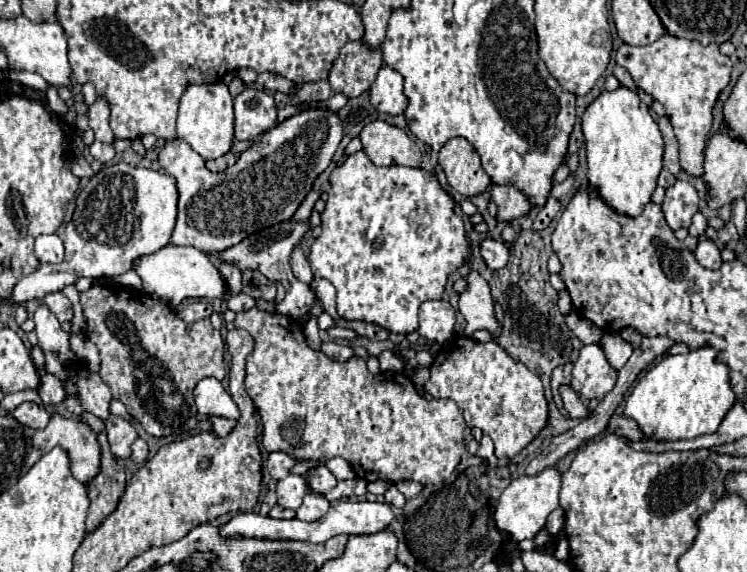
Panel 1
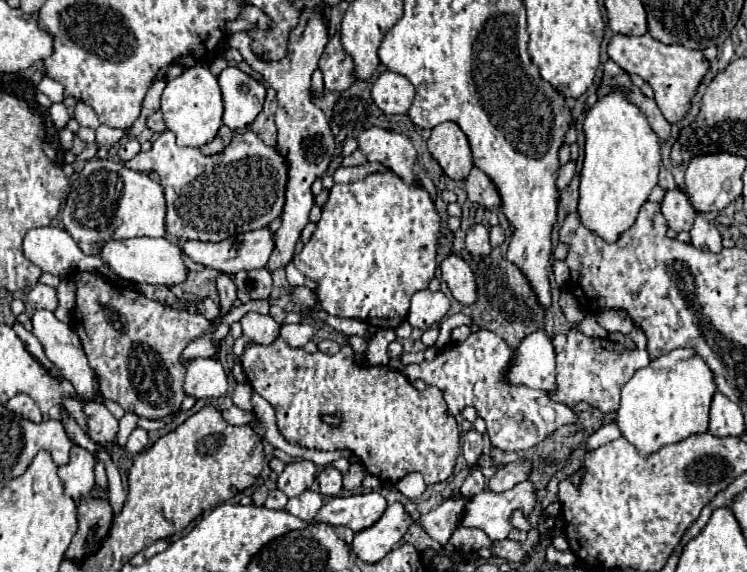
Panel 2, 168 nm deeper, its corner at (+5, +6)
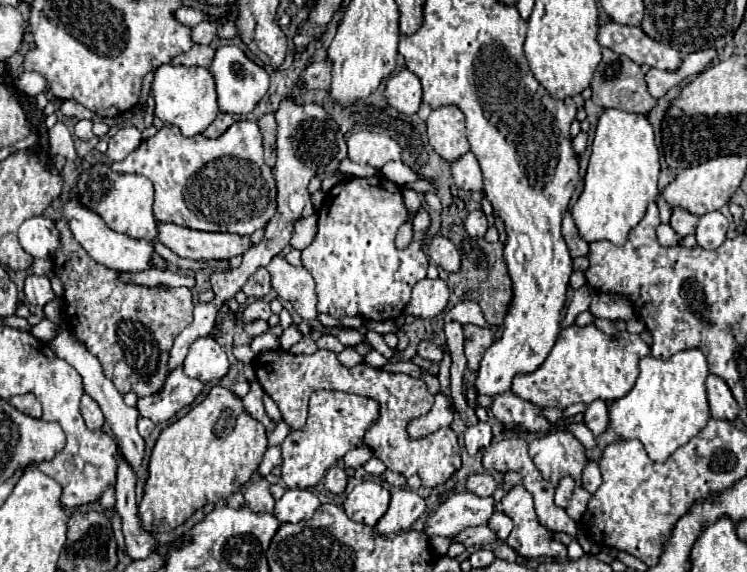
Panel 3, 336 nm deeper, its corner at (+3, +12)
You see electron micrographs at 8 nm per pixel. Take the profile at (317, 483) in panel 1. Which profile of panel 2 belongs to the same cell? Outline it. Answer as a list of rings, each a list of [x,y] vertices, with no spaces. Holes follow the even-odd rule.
[[[326,466],[318,474],[318,484],[324,496],[336,496],[342,490],[342,474],[334,466]]]

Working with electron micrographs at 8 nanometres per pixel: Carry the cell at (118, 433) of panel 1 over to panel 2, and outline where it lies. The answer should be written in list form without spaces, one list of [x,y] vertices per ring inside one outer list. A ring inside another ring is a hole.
[[[96,402],[84,404],[84,414],[88,418],[90,438],[102,446],[114,446],[118,434],[118,420],[114,414],[104,404]]]

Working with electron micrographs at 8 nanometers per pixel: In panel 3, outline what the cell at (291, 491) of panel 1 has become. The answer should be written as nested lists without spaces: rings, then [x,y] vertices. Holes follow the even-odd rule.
[[[316,390],[310,396],[308,418],[300,430],[292,430],[282,442],[282,480],[288,488],[310,488],[316,486],[326,470],[344,458],[348,450],[362,446],[366,430],[378,420],[378,402],[374,398]]]

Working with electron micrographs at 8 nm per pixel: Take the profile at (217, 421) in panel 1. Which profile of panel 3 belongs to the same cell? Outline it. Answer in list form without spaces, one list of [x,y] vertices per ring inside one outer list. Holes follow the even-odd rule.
[[[252,380],[252,388],[250,392],[242,398],[244,402],[244,408],[248,414],[252,414],[258,422],[262,422],[266,426],[268,432],[272,432],[276,428],[276,422],[272,418],[268,418],[266,410],[264,410],[264,404],[262,404],[262,396],[264,396],[264,388],[260,386],[258,380]]]

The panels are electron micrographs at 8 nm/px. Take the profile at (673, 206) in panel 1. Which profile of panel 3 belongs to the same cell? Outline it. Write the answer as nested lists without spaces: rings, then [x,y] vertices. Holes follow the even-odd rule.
[[[676,208],[672,212],[672,220],[670,220],[670,226],[676,230],[678,236],[688,236],[688,234],[694,234],[696,230],[696,224],[698,224],[698,216],[682,210],[682,208]]]

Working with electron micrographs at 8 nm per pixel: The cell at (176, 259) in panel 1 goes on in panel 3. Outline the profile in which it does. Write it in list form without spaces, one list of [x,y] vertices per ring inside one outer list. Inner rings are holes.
[[[78,194],[70,196],[70,200],[64,202],[64,218],[68,222],[68,228],[70,228],[72,236],[74,236],[74,240],[88,252],[90,258],[104,264],[106,268],[120,270],[120,272],[140,272],[140,270],[150,268],[150,256],[154,252],[152,242],[134,240],[134,238],[130,238],[126,234],[118,234],[118,232],[110,230],[94,210],[90,210],[88,206],[84,206],[78,200]]]

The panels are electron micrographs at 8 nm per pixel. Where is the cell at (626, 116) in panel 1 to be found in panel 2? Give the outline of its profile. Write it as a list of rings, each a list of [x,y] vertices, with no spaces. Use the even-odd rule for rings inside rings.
[[[620,90],[598,98],[596,104],[588,108],[584,136],[586,156],[580,172],[578,212],[584,226],[594,234],[606,242],[616,242],[618,234],[634,224],[640,206],[658,184],[660,140],[650,128],[644,112]]]

